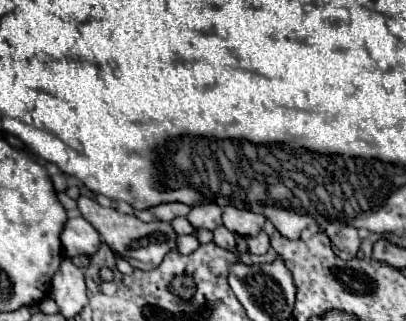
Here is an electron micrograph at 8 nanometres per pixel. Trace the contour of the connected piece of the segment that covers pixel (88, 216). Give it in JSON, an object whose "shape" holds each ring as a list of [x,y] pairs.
{"shape":[[[84,195],[78,197],[78,203],[80,203],[78,209],[80,209],[82,217],[96,227],[96,231],[104,237],[104,241],[108,243],[108,247],[114,253],[122,255],[122,259],[130,261],[130,265],[136,267],[136,269],[150,271],[150,269],[154,269],[154,267],[158,267],[162,263],[162,259],[164,259],[164,255],[168,251],[176,251],[176,239],[178,239],[178,235],[172,229],[172,225],[166,223],[166,221],[144,223],[144,221],[136,219],[134,215],[120,213],[120,211],[116,211],[112,207],[102,207],[94,199],[84,197]]]}

